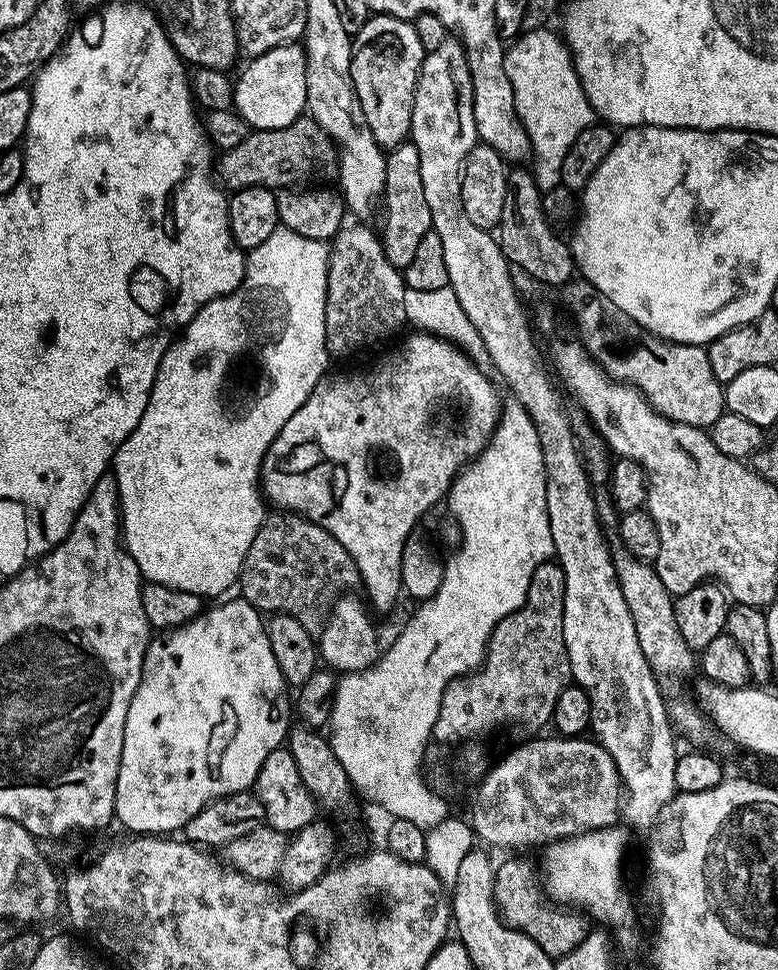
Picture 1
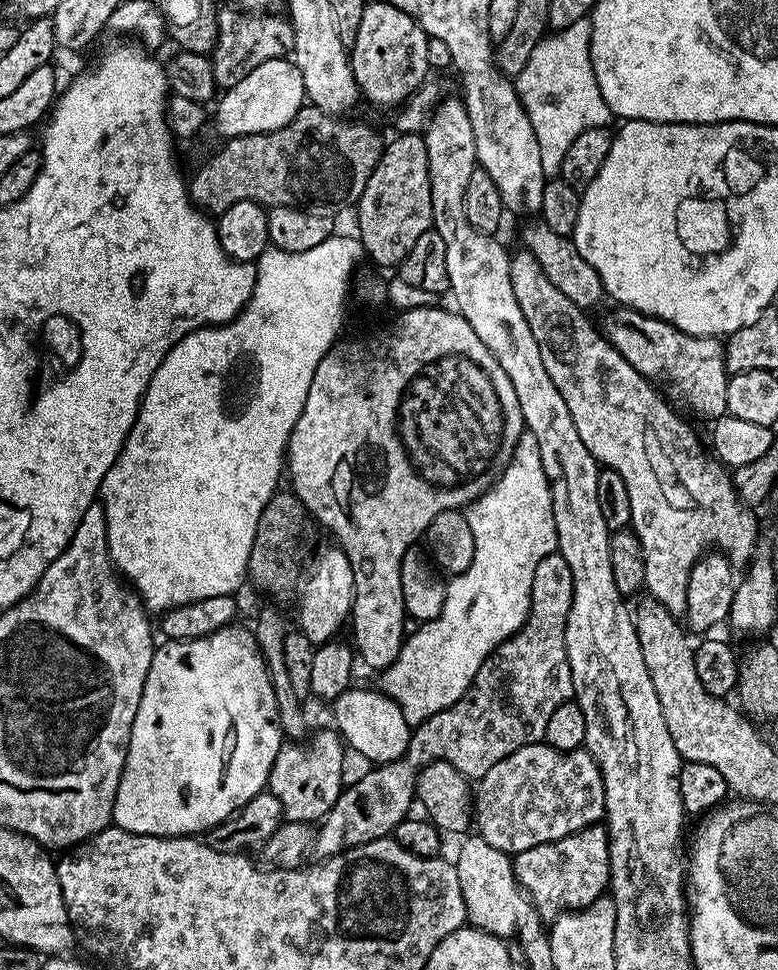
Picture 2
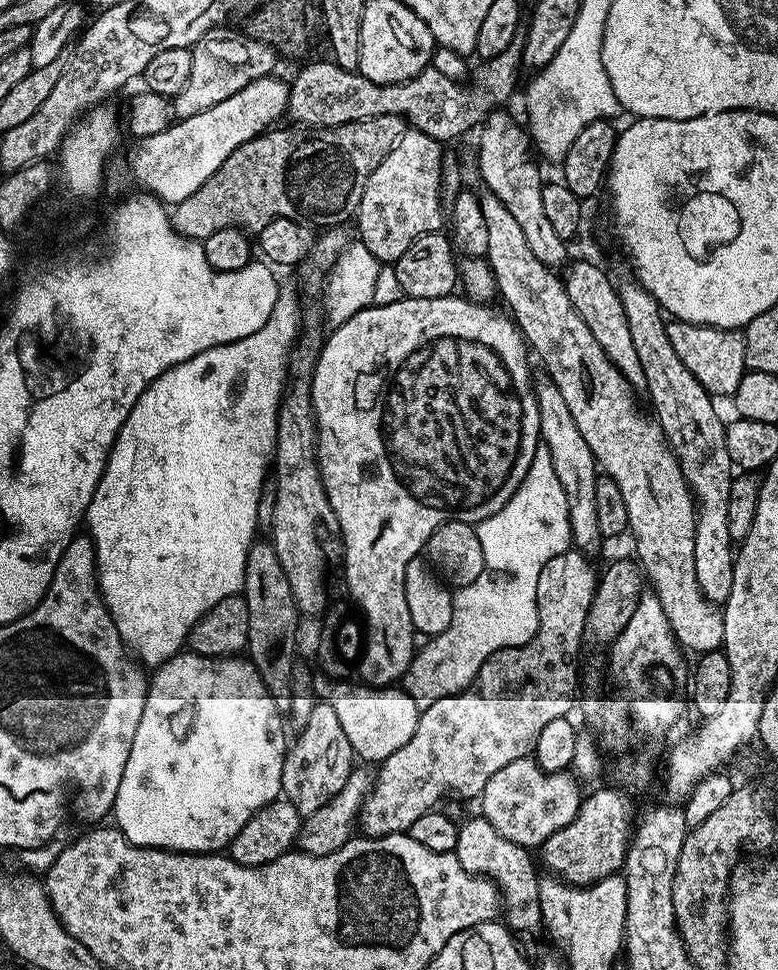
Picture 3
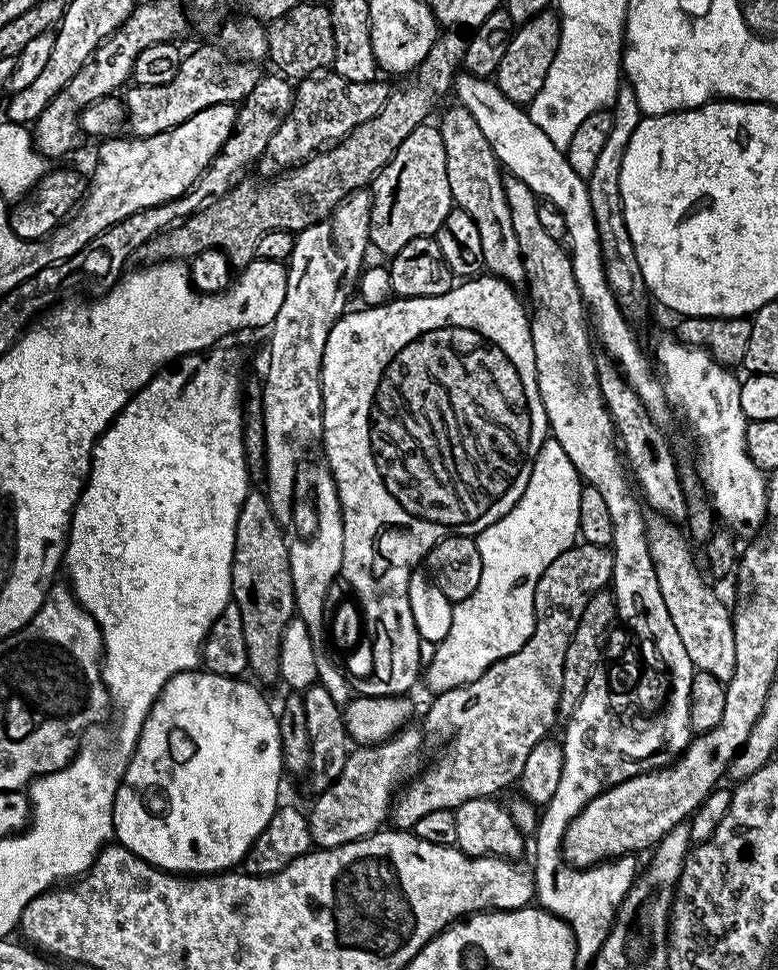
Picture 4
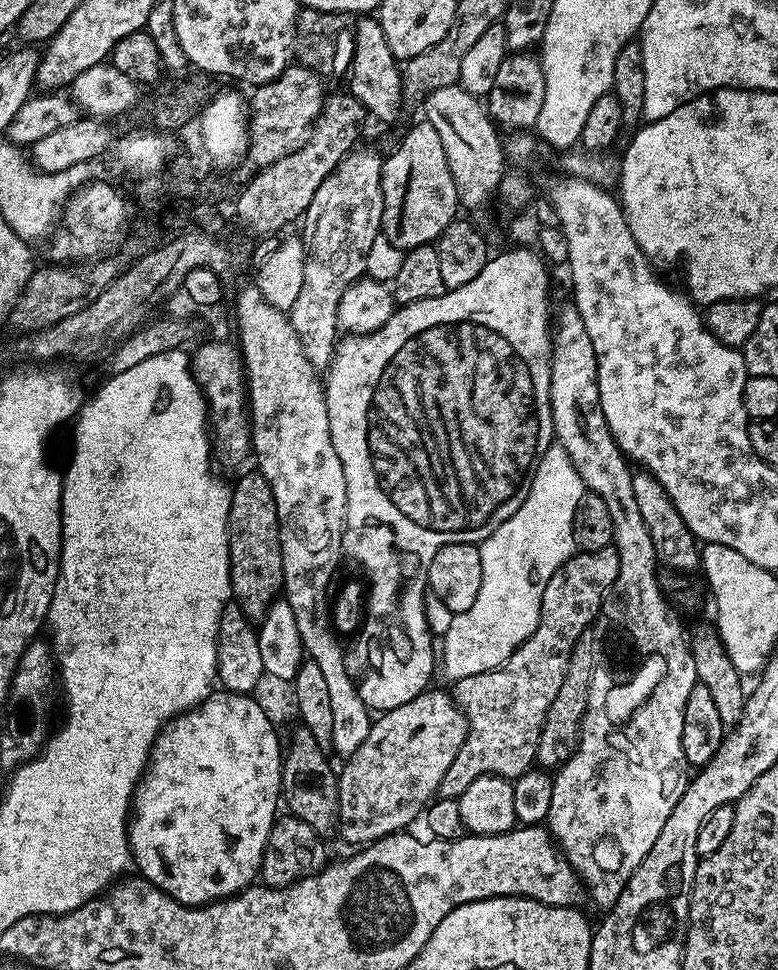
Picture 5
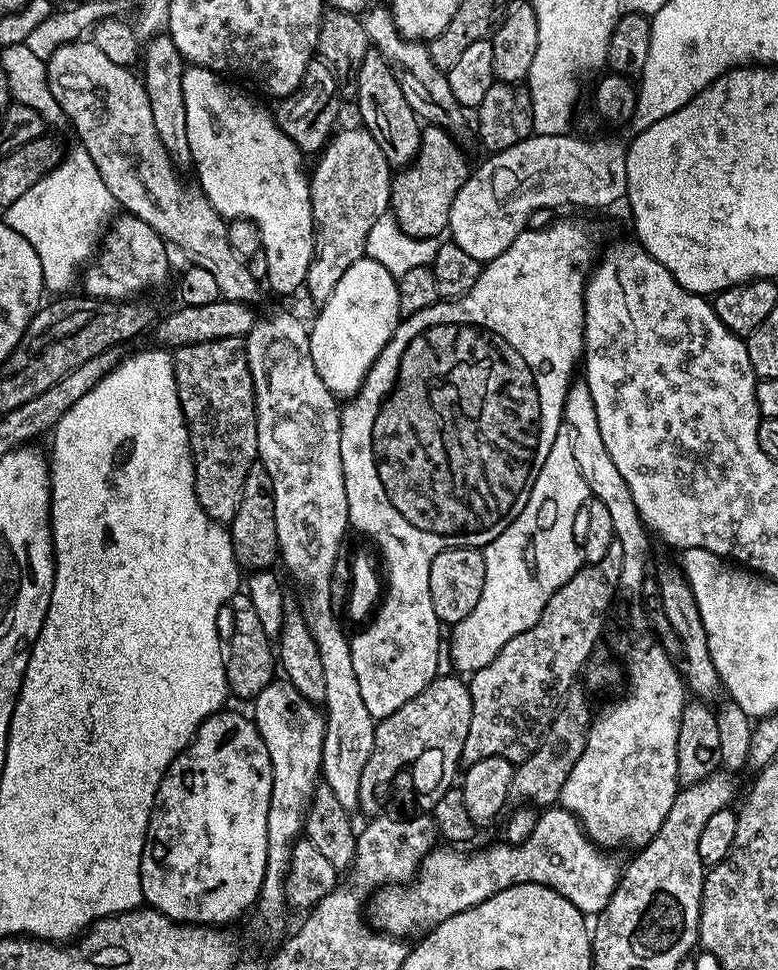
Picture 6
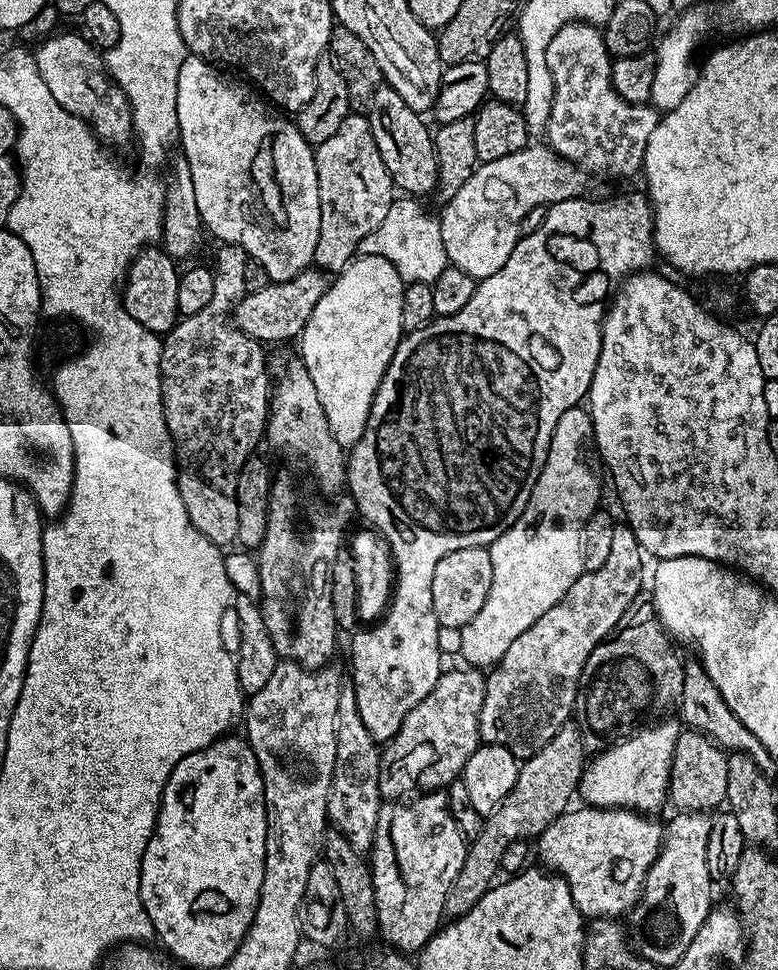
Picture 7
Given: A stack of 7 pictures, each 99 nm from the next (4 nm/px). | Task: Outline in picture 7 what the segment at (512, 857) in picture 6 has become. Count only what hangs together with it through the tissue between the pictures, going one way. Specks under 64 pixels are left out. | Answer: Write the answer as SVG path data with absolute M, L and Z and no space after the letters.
M579 807L550 822L535 841L535 851L540 851L539 863L570 886L574 906L578 906L581 916L623 917L640 903L644 879L664 842L664 828L652 821L655 819L630 808Z

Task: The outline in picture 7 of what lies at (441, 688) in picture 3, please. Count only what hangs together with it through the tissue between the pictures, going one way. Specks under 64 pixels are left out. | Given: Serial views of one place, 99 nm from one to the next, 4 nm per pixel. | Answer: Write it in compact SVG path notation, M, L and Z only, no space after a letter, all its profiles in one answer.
M587 407L571 408L558 418L546 462L526 502L526 510L490 546L494 562L490 594L486 594L482 610L458 632L465 665L476 670L491 669L506 654L514 638L530 630L585 572L580 531L597 511L596 503L600 500L600 484L591 466L584 461L584 443L589 443L591 435L592 417Z

